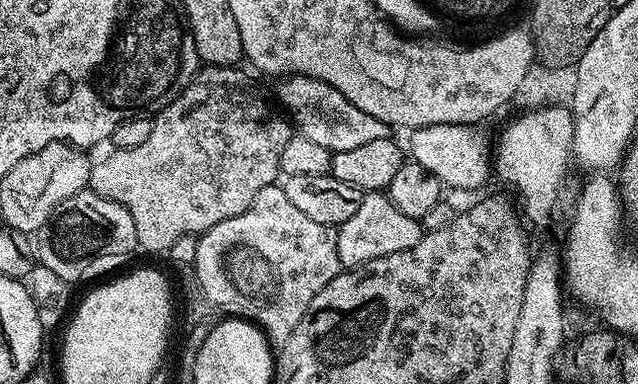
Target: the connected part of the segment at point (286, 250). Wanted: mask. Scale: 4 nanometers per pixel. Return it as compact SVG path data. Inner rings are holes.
M275 183L259 191L256 199L252 199L248 211L240 211L240 215L232 215L232 219L224 219L224 223L216 223L216 227L212 227L198 237L193 268L197 288L211 302L215 310L223 309L226 312L223 314L229 315L231 318L254 322L265 333L266 340L270 342L271 346L280 347L286 342L288 335L292 335L292 331L296 331L296 323L300 323L300 319L304 319L304 311L308 311L308 303L312 303L312 299L316 299L316 295L320 295L320 291L324 291L324 287L328 287L328 283L332 283L332 279L336 279L336 275L343 272L344 266L340 263L337 228L324 223L316 223L316 219L308 219L308 215L304 215L304 211L299 211L292 204L292 199L288 199L285 188L281 184Z

